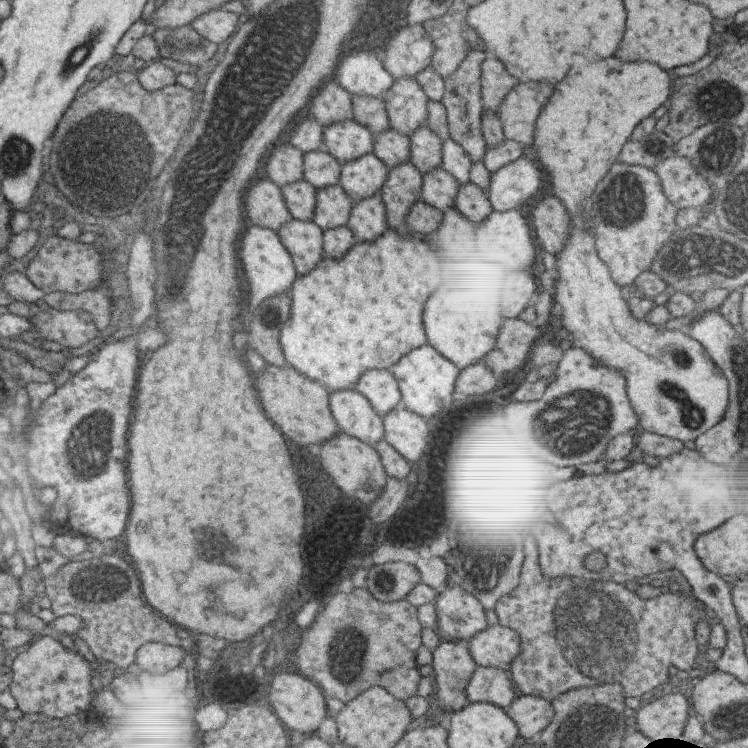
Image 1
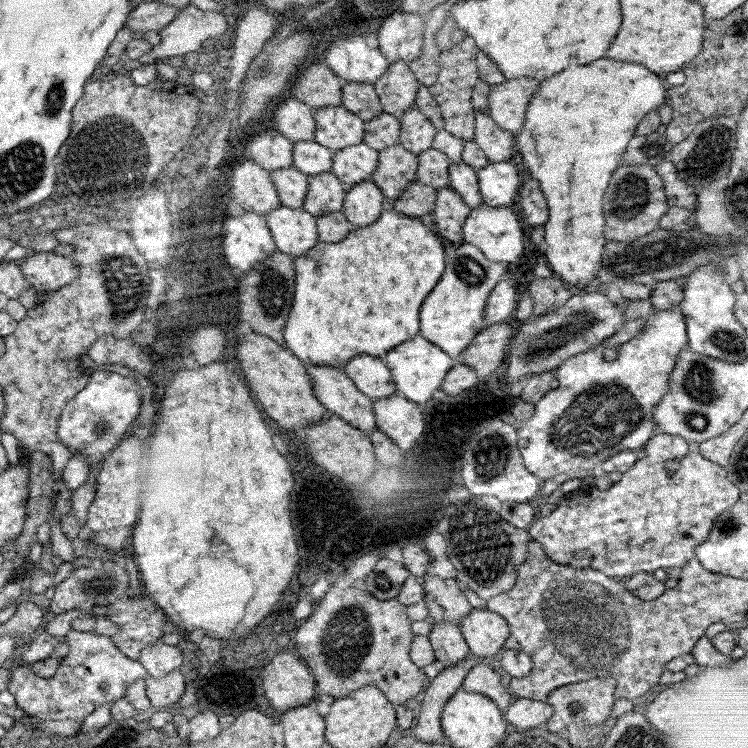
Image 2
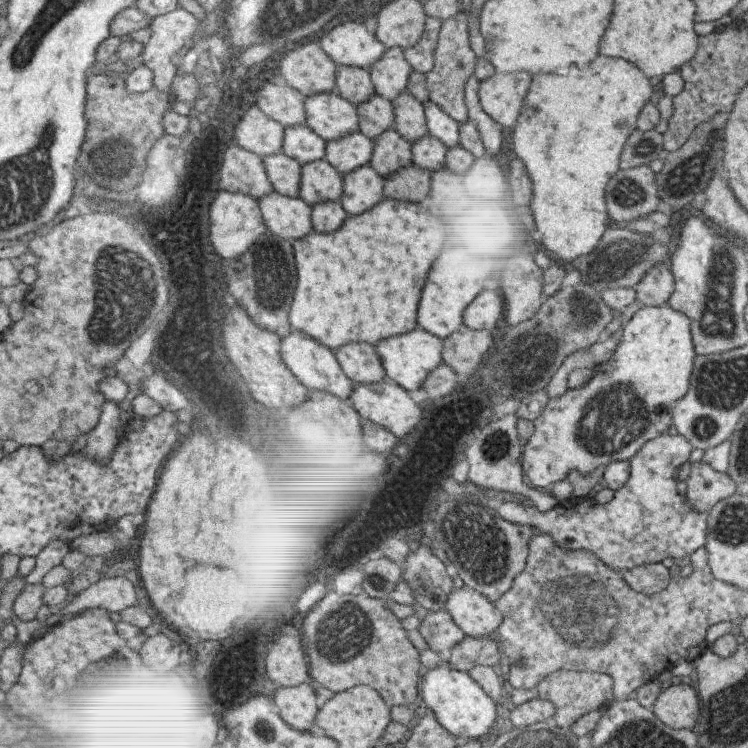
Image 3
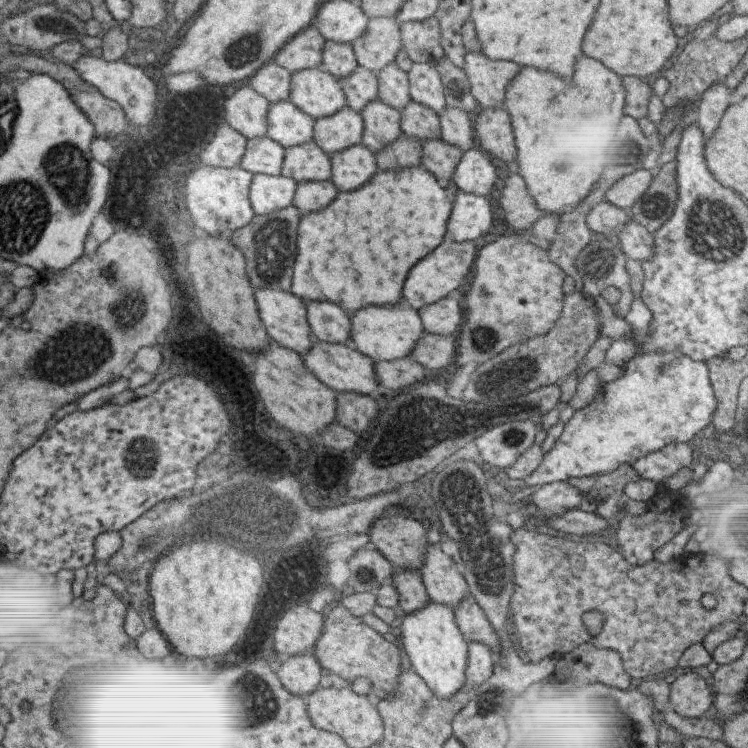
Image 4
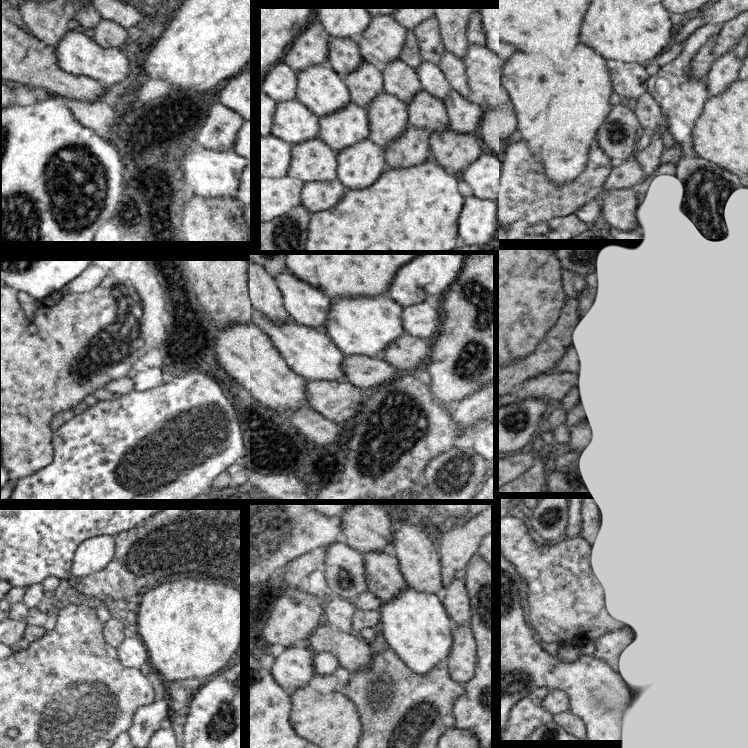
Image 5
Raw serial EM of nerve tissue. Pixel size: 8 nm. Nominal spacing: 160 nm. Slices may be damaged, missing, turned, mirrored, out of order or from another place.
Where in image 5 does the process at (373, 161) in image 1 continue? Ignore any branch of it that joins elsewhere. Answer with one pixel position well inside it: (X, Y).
(350, 126)

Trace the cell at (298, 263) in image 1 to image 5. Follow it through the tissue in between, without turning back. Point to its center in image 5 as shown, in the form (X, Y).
(270, 198)

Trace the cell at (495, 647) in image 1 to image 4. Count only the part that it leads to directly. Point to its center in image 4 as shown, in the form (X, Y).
(444, 585)

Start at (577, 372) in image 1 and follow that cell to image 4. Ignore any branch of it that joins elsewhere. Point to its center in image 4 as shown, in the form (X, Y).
(663, 398)

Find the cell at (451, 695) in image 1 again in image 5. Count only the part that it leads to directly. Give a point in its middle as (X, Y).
(384, 577)

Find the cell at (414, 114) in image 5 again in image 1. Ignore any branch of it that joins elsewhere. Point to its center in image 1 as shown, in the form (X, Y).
(439, 189)

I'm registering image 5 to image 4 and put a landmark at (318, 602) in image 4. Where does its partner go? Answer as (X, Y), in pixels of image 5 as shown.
(310, 608)

